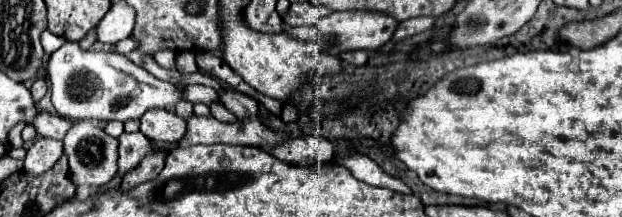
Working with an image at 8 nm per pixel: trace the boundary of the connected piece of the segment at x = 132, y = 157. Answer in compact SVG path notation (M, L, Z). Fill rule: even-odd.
M124 132L118 138L120 146L118 146L118 176L126 176L130 170L134 170L148 154L154 152L164 152L168 154L168 150L158 150L152 146L152 142L142 134L142 132Z

